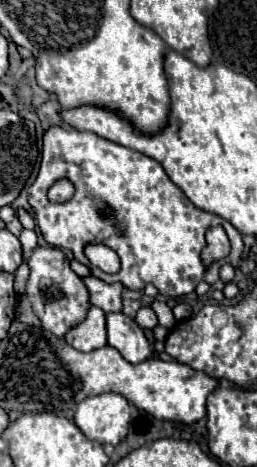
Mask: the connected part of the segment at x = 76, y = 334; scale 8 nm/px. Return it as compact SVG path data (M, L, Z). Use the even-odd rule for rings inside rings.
M93 306L89 310L89 316L85 318L85 322L81 322L77 328L67 332L65 342L81 352L91 352L91 350L103 348L107 344L105 312L97 306Z

